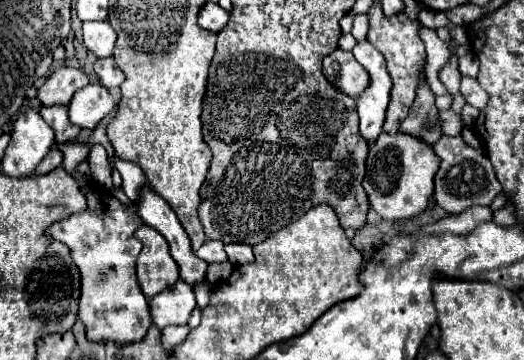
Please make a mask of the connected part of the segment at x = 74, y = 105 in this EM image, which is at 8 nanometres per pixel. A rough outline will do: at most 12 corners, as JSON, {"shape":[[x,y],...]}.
{"shape":[[93,82],[73,94],[69,120],[93,130],[115,100]]}

